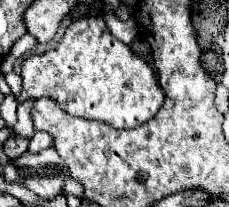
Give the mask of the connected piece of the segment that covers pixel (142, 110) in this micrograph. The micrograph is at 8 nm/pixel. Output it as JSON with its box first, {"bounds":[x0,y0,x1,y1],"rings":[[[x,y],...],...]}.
{"bounds":[17,16,163,128],"rings":[[[89,16],[89,18],[75,20],[67,28],[63,40],[53,50],[39,54],[39,56],[31,56],[23,62],[21,76],[23,76],[23,92],[17,98],[19,102],[23,102],[27,98],[47,96],[47,98],[53,98],[55,102],[59,102],[61,108],[65,112],[69,112],[71,116],[99,120],[99,122],[111,124],[115,128],[141,126],[149,118],[153,118],[163,104],[163,92],[157,86],[153,68],[143,58],[139,58],[127,44],[113,38],[101,16],[97,16],[97,18]]]}

